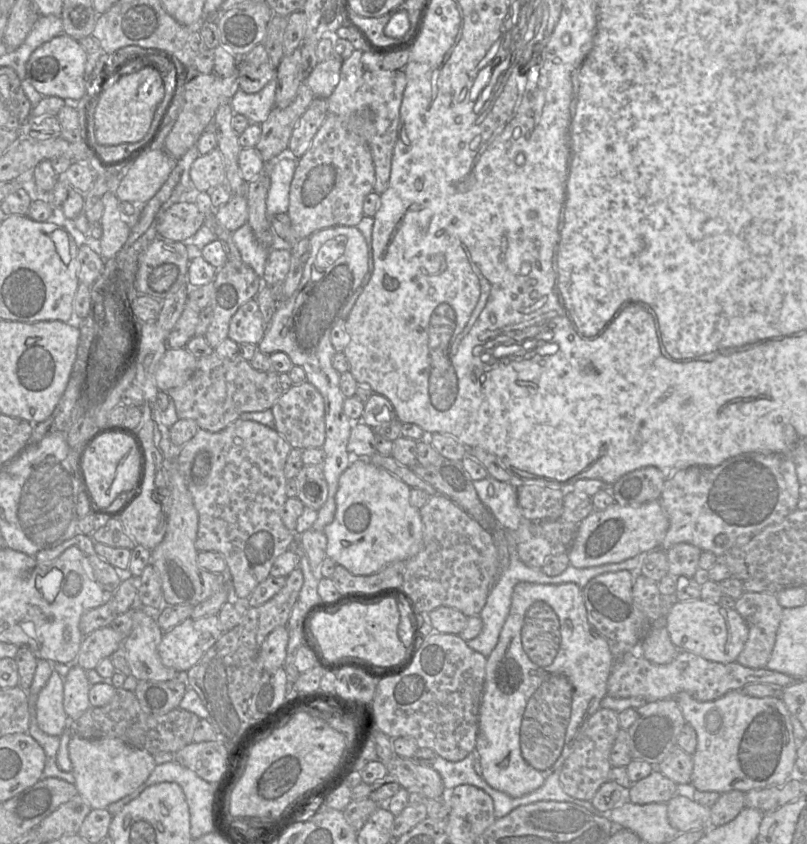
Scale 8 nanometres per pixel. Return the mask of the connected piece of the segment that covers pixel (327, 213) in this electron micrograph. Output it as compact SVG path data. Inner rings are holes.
M328 113L315 134L310 147L297 160L290 185L287 214L298 238L310 237L313 233L334 226L357 226L364 217L363 202L373 191L375 169L367 141L350 131L346 122L335 114Z

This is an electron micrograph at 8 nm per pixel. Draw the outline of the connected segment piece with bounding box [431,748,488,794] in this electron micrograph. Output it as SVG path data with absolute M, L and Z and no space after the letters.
M476 748L457 762L448 761L441 756L436 757L431 767L440 774L446 792L450 792L459 785L468 784L476 786L488 794L488 783L474 770L475 755Z

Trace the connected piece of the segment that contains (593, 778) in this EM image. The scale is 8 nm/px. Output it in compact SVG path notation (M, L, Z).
M599 708L583 725L580 737L560 768L561 787L569 796L591 801L598 789L609 781L610 753L620 730L618 714L609 708Z

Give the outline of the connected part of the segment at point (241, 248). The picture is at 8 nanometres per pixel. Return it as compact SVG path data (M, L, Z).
M248 223L232 232L232 240L241 255L243 263L251 267L262 279L268 253L273 247L261 245L256 240Z

